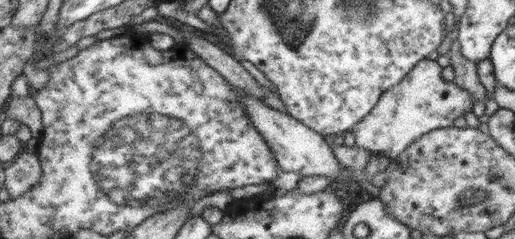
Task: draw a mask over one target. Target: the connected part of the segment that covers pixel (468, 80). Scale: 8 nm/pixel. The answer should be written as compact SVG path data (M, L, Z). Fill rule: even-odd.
M458 41L453 42L448 52L451 66L454 68L454 83L472 93L472 99L488 103L488 96L484 85L479 80L477 62L467 60L460 52L461 47Z

